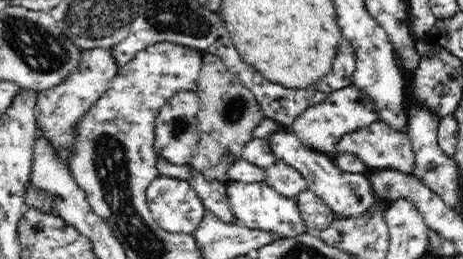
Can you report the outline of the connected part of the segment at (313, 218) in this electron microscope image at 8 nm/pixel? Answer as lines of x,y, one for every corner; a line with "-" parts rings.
306,189
296,197
297,206
312,232
326,229
338,218
315,192

